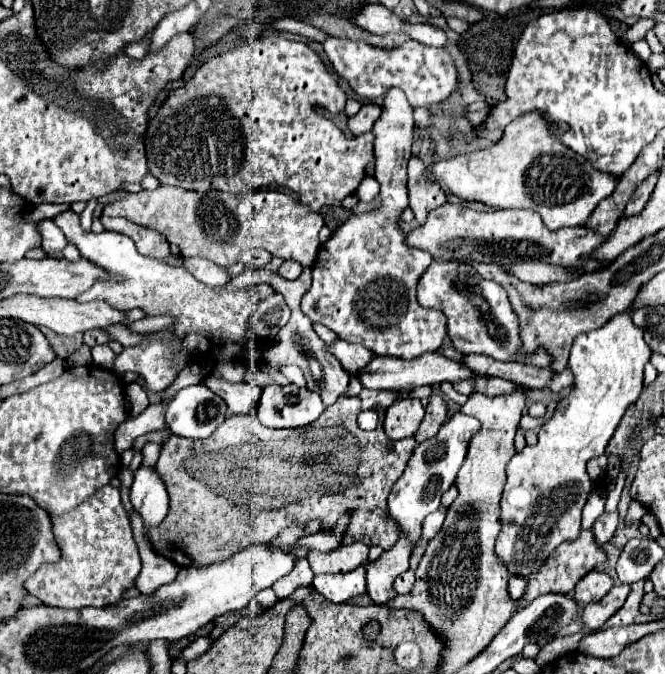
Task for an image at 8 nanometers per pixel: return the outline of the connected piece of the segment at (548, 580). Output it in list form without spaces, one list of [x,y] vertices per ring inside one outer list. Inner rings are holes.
[[[582,531],[580,533],[580,539],[572,541],[572,543],[562,543],[548,559],[548,563],[544,563],[544,567],[540,567],[540,571],[536,575],[532,575],[532,579],[528,579],[528,585],[526,585],[526,593],[524,593],[524,607],[528,603],[532,603],[538,595],[544,595],[544,593],[570,593],[576,583],[586,575],[590,573],[592,569],[596,569],[600,563],[604,563],[608,559],[606,551],[596,543],[596,537],[592,531]]]

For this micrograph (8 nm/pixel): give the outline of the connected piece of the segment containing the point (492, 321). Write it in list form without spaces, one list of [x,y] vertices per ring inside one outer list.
[[[434,261],[418,279],[416,299],[424,309],[442,311],[448,319],[448,337],[460,353],[484,353],[500,361],[508,361],[520,347],[518,319],[508,303],[504,287],[494,281],[480,279],[466,263]]]

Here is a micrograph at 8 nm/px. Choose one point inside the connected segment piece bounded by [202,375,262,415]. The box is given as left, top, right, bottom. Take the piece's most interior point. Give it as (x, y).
(241, 397)

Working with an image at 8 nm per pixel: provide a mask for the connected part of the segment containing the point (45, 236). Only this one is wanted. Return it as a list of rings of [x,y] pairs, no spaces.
[[[52,219],[42,221],[38,227],[40,227],[40,237],[42,237],[42,249],[54,257],[62,257],[62,249],[68,243],[64,239],[64,233],[52,223]]]

